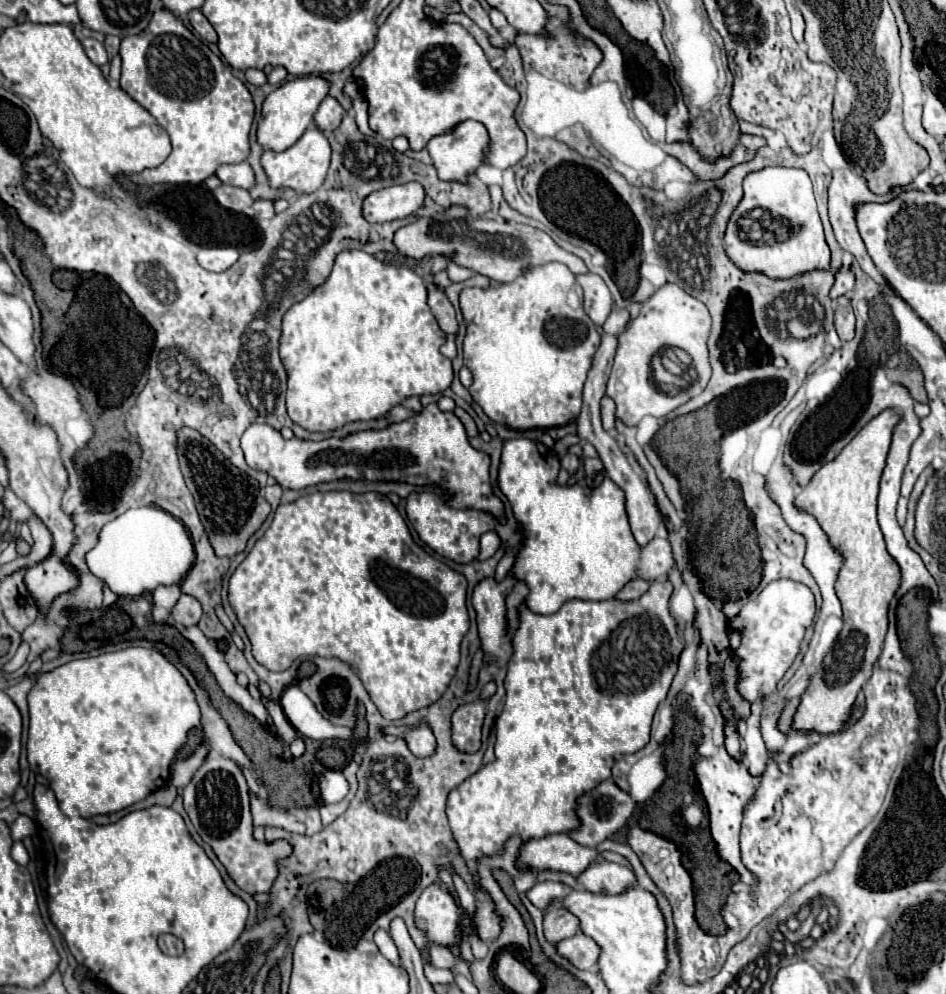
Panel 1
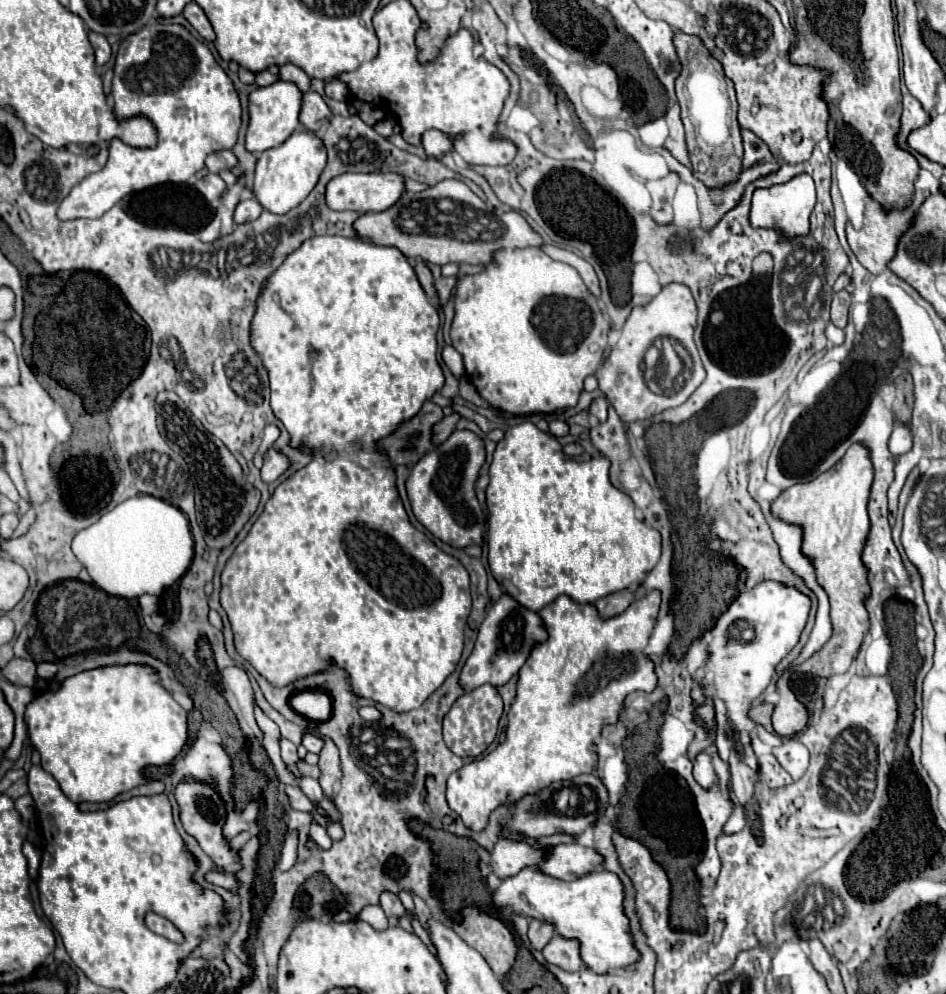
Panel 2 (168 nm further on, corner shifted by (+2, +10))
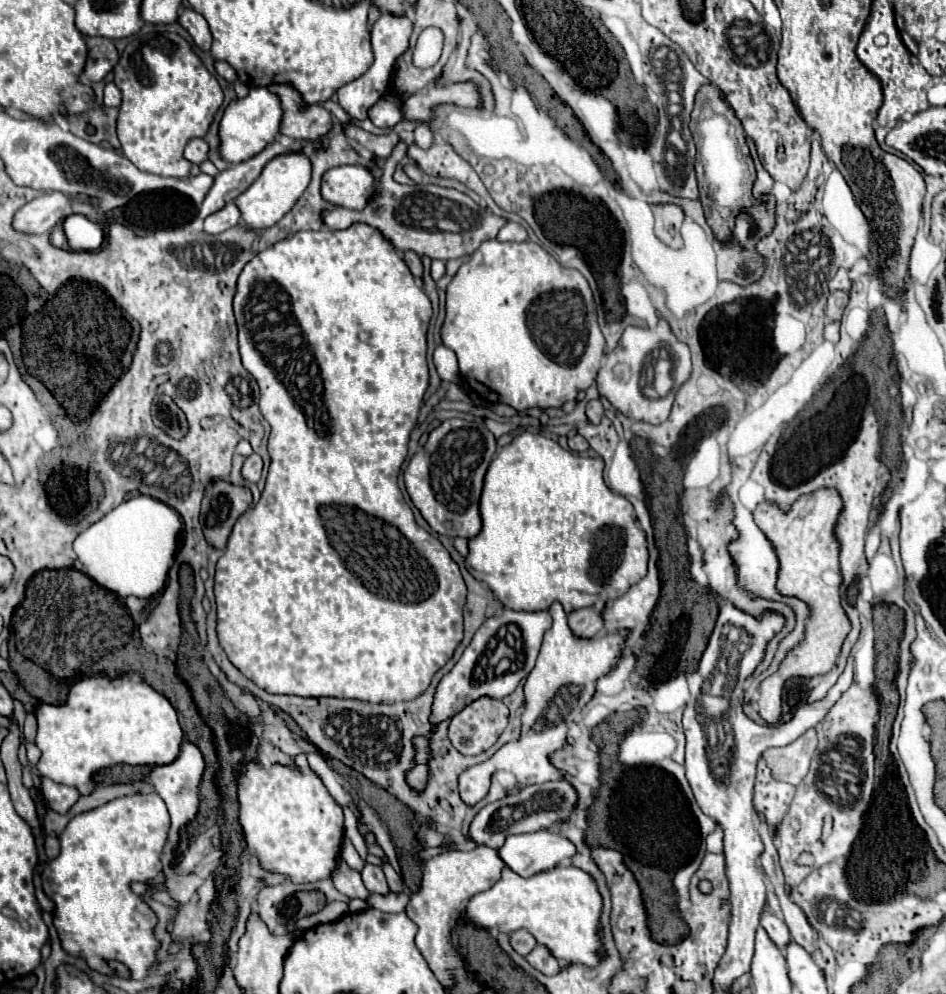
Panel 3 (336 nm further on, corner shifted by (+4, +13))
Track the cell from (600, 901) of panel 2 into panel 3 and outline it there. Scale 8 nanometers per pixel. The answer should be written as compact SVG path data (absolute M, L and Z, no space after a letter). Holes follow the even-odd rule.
M558 865L554 871L542 871L532 877L520 877L510 869L502 869L502 877L490 887L474 895L462 913L462 919L476 929L498 929L500 933L512 933L526 929L534 939L548 947L550 953L564 963L582 963L588 967L598 965L598 917L602 909L602 897L594 879L572 865Z

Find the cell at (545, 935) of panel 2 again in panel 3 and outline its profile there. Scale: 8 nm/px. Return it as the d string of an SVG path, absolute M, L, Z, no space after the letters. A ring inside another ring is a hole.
M520 929L520 931L514 931L514 933L510 933L510 945L512 945L512 949L518 953L518 955L528 955L534 947L536 947L536 939L528 933L528 931L524 931L524 929Z

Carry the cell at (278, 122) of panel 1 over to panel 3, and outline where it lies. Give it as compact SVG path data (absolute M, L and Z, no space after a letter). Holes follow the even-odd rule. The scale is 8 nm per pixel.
M254 87L248 97L234 99L224 109L224 115L218 123L220 147L218 153L226 163L240 163L254 155L258 155L266 145L270 145L278 137L278 127L282 119L280 99L272 95L266 87Z

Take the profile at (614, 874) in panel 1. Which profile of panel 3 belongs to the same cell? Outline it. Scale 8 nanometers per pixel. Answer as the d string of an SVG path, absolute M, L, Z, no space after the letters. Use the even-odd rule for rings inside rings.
M534 831L522 835L508 835L498 849L500 859L508 869L522 877L548 871L574 855L574 845L552 831Z

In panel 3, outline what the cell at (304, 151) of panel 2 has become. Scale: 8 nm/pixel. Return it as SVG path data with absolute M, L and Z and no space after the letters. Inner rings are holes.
M290 153L290 155L274 157L272 161L266 163L260 177L234 201L236 207L240 209L242 225L250 231L272 227L292 209L292 205L306 191L308 183L310 183L310 161L304 153Z

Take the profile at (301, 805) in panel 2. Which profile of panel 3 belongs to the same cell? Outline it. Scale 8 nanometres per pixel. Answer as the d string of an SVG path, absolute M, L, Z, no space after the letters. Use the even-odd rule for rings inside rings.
M344 861L338 863L338 867L336 867L334 875L332 875L332 881L334 881L334 887L340 893L344 893L346 897L350 897L350 899L356 899L356 897L366 899L368 897L368 891L366 891L366 887L362 883L360 873L350 869Z

